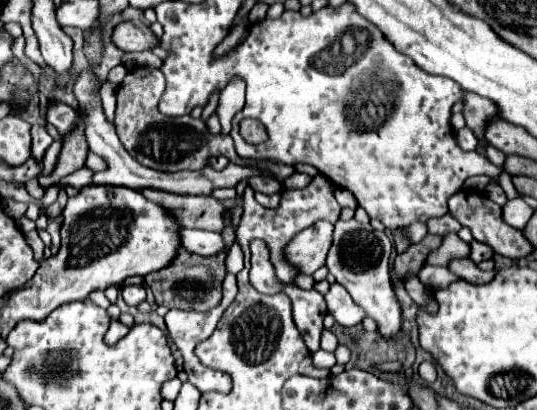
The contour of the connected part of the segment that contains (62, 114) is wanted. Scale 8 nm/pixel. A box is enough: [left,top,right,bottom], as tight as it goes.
[46,100,76,136]

